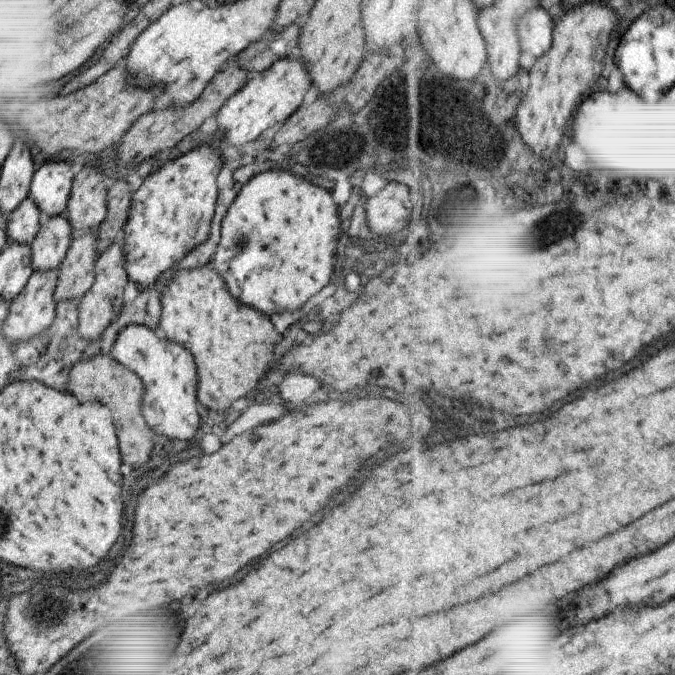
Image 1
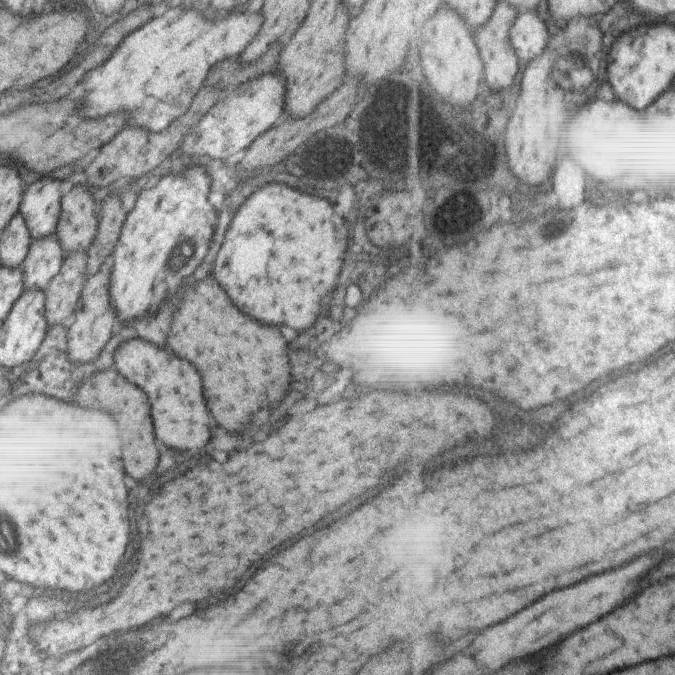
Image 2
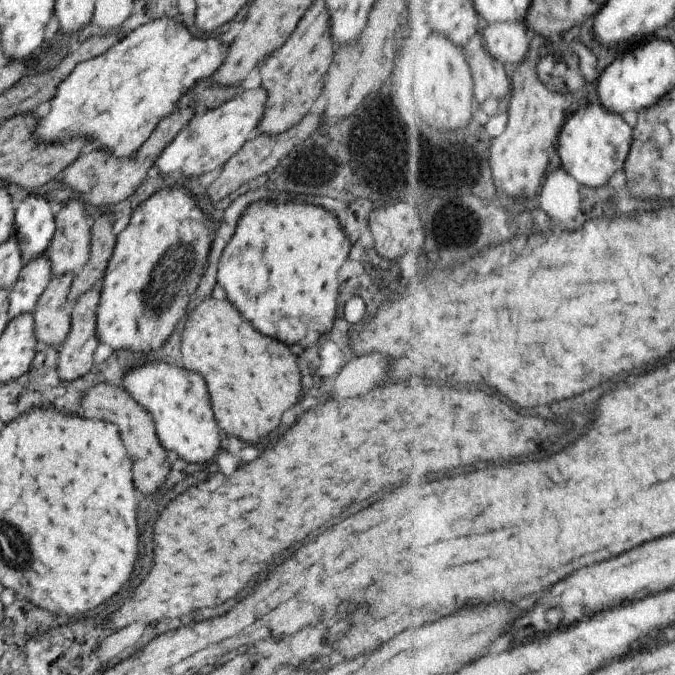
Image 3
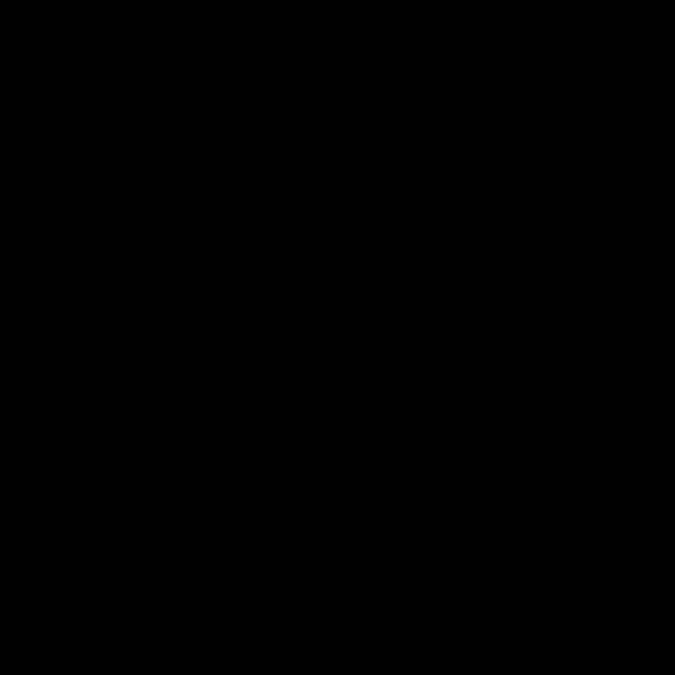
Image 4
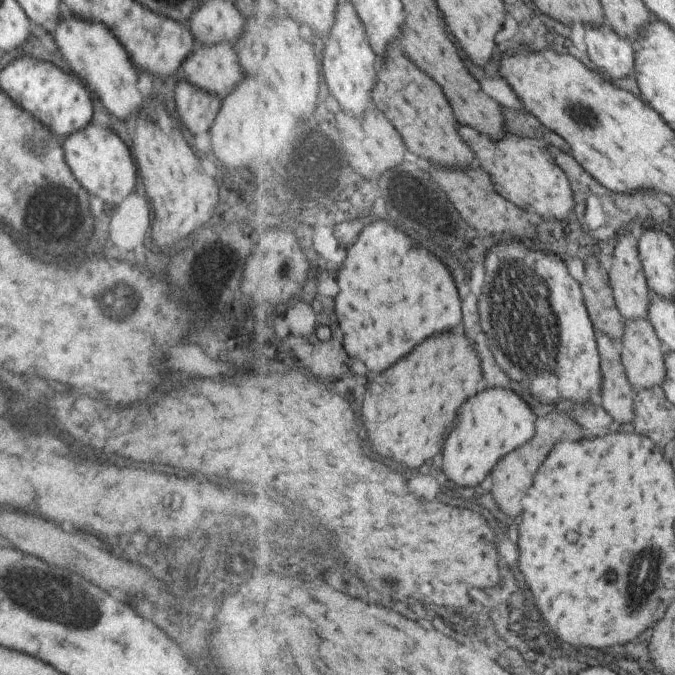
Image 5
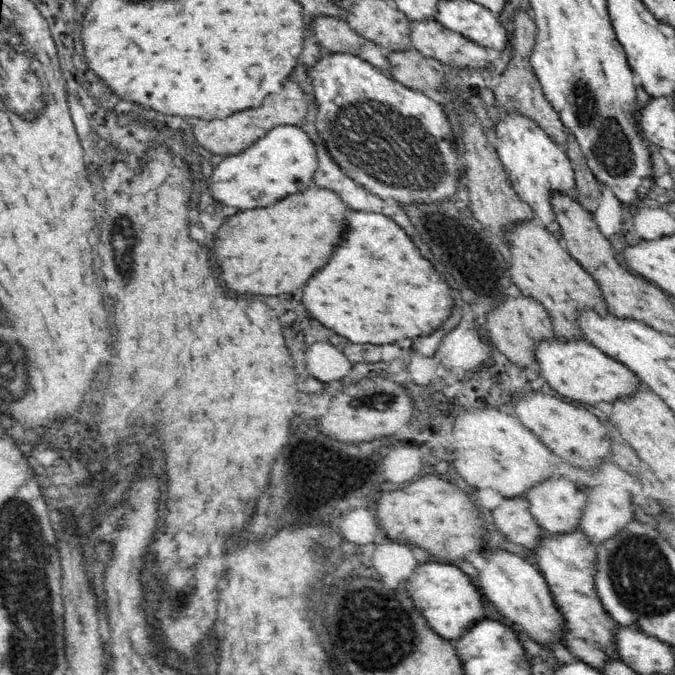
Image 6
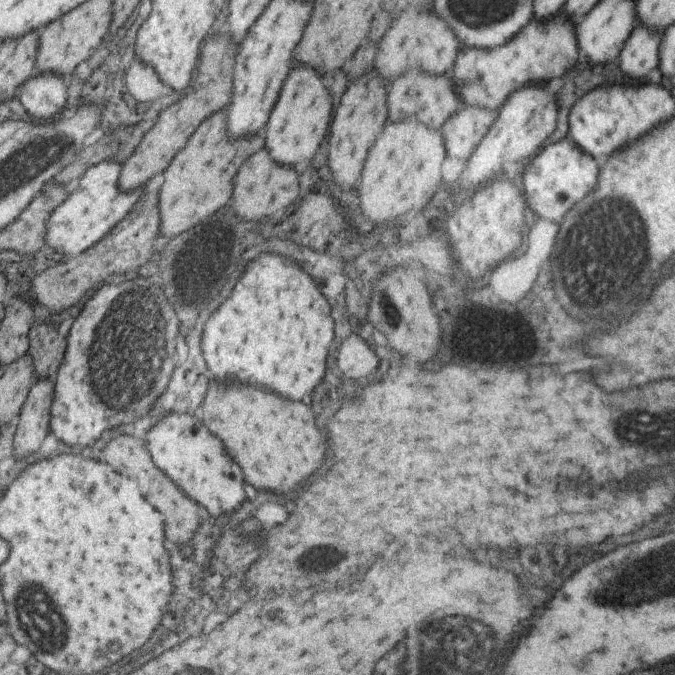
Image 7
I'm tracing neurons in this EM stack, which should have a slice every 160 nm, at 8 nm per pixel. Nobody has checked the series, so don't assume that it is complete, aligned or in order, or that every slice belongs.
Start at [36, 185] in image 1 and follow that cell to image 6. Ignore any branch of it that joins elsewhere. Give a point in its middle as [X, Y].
[469, 20]

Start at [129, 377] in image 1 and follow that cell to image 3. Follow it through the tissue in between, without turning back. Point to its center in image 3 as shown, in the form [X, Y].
[103, 401]

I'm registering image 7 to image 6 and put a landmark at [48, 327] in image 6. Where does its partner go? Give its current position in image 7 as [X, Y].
[398, 621]

